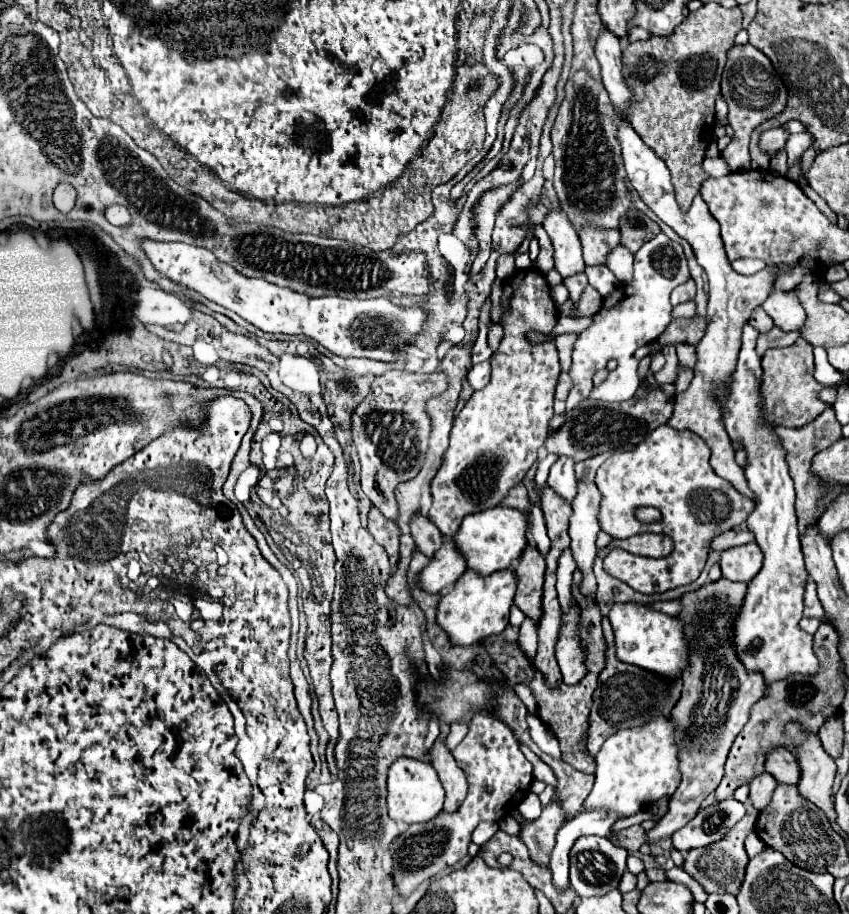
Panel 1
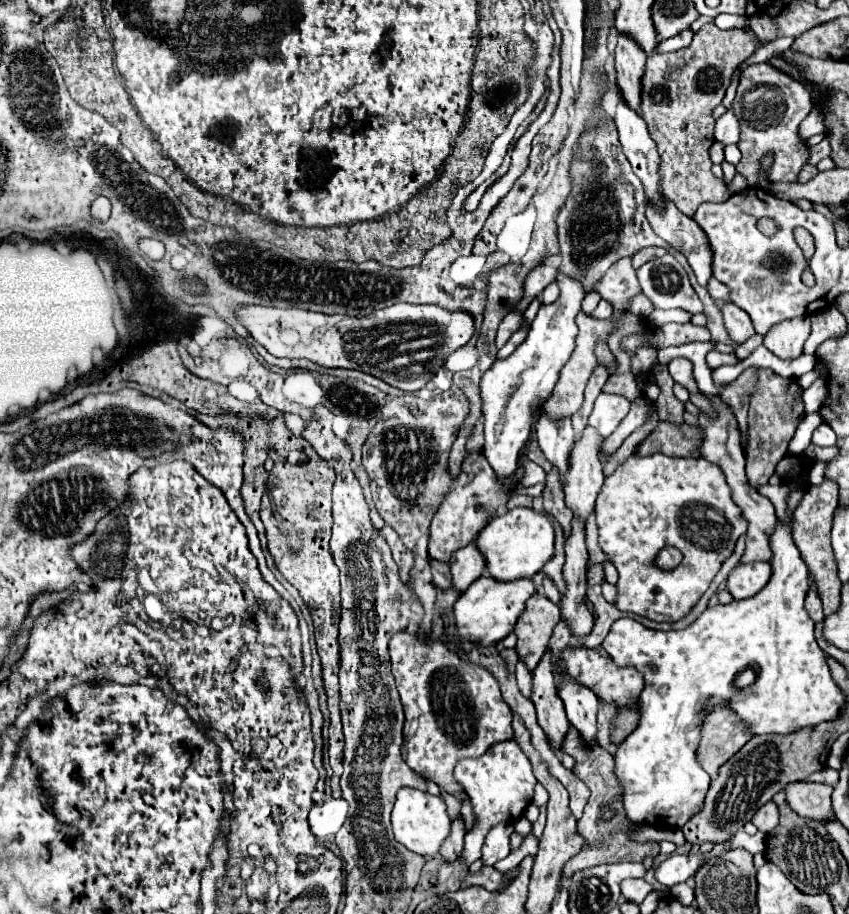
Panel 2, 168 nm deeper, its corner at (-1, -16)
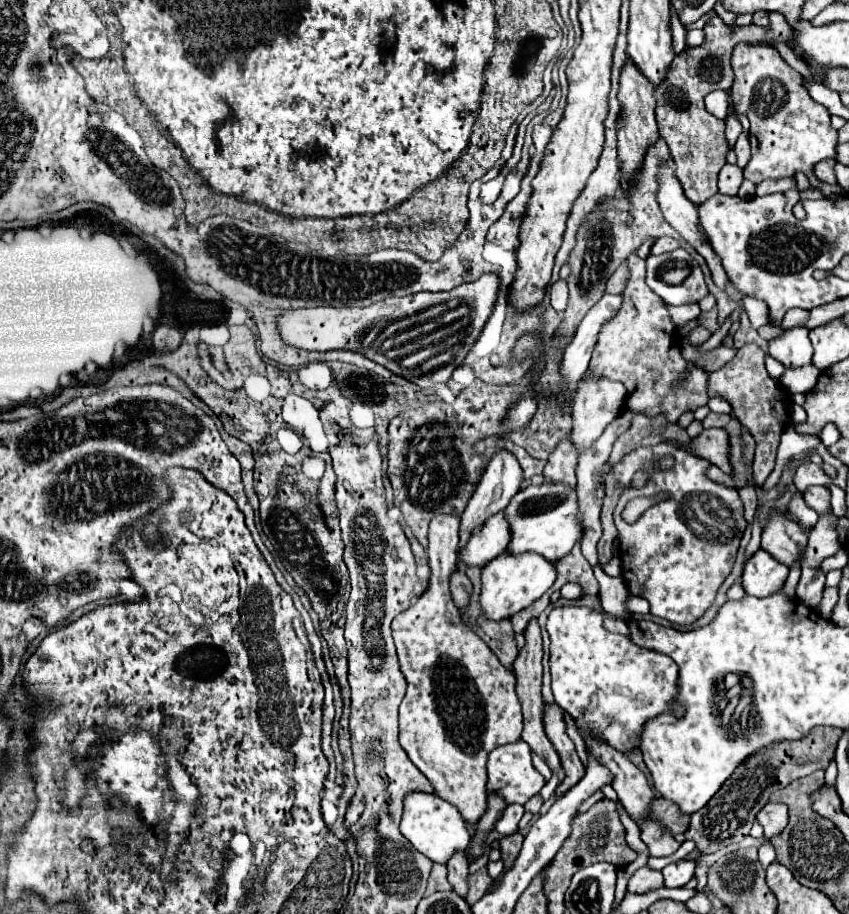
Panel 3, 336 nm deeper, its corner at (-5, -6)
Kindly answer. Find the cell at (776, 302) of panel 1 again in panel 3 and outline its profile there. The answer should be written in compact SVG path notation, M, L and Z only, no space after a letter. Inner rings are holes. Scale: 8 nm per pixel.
M794 326L786 330L780 338L770 342L768 354L784 364L786 368L810 366L812 364L812 344L808 338L808 330L802 326Z

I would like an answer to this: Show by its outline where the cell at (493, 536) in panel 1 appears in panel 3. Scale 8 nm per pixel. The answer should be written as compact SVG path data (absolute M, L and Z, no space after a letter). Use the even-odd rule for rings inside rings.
M546 482L546 484L530 484L520 490L510 504L506 506L506 518L512 526L512 540L508 552L536 552L550 562L564 558L574 544L582 538L582 524L578 518L578 496L576 488L566 486L564 482Z

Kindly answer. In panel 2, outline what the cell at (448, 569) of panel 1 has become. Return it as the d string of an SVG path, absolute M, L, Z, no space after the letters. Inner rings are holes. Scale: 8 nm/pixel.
M468 544L454 552L450 558L450 572L452 572L452 588L464 592L476 578L484 572L484 558L478 552L476 544Z

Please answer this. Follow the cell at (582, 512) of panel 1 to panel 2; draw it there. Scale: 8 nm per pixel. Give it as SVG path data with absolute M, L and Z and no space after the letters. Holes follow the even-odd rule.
M586 428L576 440L570 458L570 472L566 476L566 506L572 510L574 518L586 524L588 516L594 512L596 498L604 484L602 466L598 462L598 446L602 436L594 428Z

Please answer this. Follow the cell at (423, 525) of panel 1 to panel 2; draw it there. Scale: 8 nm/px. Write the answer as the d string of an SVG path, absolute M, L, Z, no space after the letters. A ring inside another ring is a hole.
M430 558L430 570L432 570L432 582L438 588L448 590L450 588L450 568L448 568L448 564Z

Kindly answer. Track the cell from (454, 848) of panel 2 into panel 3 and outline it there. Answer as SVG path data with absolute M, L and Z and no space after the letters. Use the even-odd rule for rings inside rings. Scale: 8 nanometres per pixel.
M458 852L448 862L448 882L452 884L452 890L466 898L468 894L468 860L464 852Z

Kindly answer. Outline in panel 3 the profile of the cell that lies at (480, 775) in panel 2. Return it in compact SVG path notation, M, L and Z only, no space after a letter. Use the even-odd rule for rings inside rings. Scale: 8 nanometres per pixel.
M524 740L506 744L488 756L488 792L498 792L508 804L526 804L546 784L532 766L530 746Z

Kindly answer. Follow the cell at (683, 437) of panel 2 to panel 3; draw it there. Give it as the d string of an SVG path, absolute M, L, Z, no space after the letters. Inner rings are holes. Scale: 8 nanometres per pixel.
M710 428L704 430L696 440L692 440L690 448L696 456L708 460L710 464L718 466L722 472L732 474L730 466L730 440L724 428Z

